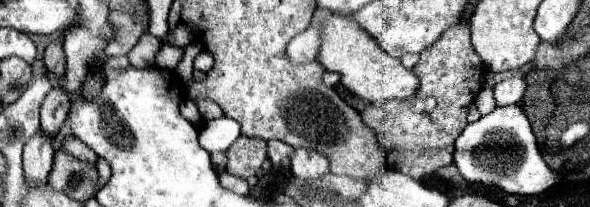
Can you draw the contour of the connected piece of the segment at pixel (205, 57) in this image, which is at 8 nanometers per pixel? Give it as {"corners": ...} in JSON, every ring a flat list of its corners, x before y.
{"corners":[[201,50,201,52,199,52,199,56,195,58,195,68,205,72,205,70,211,70,211,66,213,66,213,56,211,56,211,52]]}

